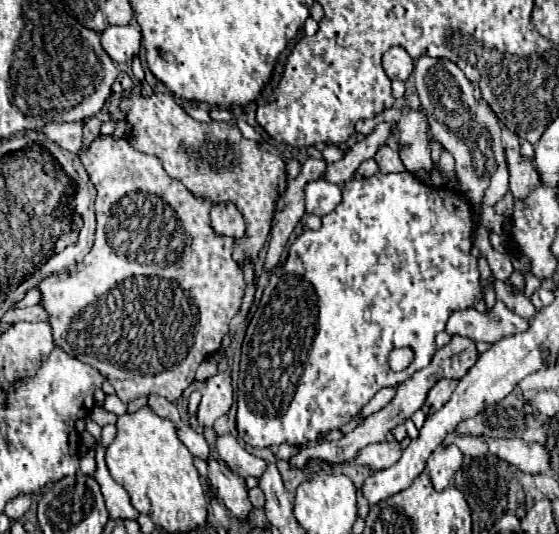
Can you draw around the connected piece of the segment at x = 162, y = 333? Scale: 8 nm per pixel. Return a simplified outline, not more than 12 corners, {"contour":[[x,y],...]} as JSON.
{"contour":[[96,138],[54,342],[176,402],[244,298],[210,202]]}

